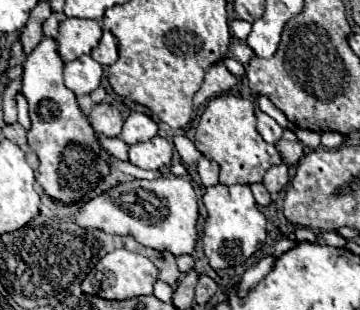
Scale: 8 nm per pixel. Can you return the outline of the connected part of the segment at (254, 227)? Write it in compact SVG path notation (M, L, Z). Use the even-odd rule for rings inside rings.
M216 184L206 190L202 200L208 210L208 218L204 222L202 246L210 260L210 266L214 270L222 270L244 264L266 240L266 216L260 212L250 186Z

